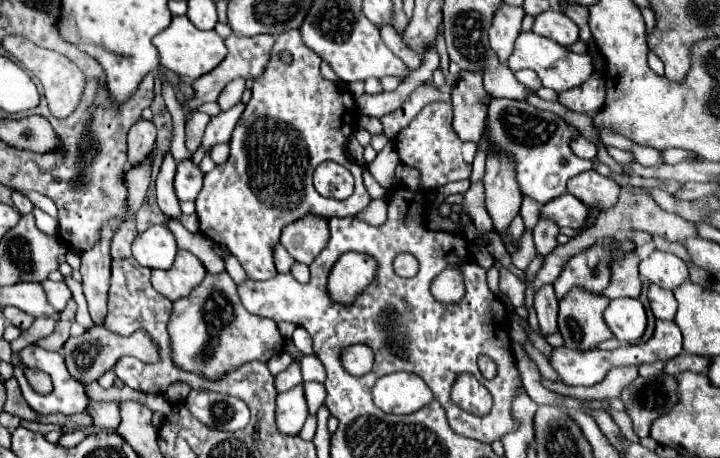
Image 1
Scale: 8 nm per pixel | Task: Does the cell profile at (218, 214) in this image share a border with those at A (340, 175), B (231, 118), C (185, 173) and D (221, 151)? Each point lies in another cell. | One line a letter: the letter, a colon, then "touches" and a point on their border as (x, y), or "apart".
A: touches (317, 167)
B: touches (236, 123)
C: touches (201, 187)
D: touches (227, 157)

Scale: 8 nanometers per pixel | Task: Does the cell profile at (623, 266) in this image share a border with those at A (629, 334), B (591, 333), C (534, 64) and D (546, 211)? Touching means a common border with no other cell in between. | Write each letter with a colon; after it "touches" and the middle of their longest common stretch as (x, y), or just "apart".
A: touches (623, 297)
B: touches (605, 297)
C: apart
D: apart

